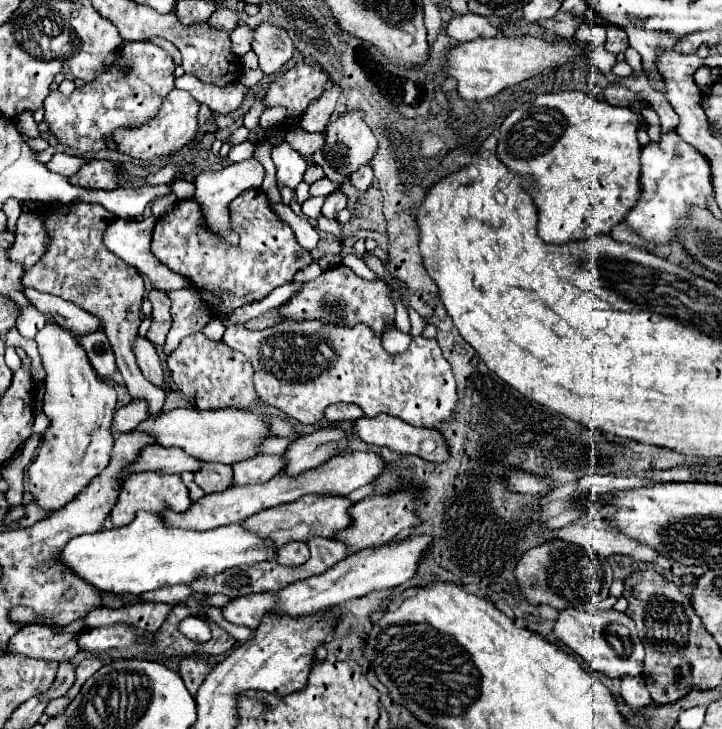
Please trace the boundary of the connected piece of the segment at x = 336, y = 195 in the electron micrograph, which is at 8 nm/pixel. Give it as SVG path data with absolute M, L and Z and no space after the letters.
M337 189L337 191L333 191L333 193L325 199L321 213L323 213L325 217L329 217L329 219L335 219L335 213L341 211L341 209L345 209L345 207L347 207L347 201L349 201L349 195L347 195L343 189Z

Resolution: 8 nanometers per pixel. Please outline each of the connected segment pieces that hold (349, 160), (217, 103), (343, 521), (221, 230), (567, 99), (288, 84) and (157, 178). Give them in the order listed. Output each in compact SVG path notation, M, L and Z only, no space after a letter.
M361 111L345 113L327 125L323 157L331 169L349 177L377 155L377 139L365 127Z
M193 75L177 77L175 87L189 91L199 103L207 105L217 115L233 113L235 109L241 107L243 99L247 95L247 87L241 85L239 81L235 81L233 85L225 87L225 89L221 89L221 87L215 87L215 85L205 85Z
M305 495L295 503L287 503L287 505L279 505L273 509L265 509L259 511L257 517L249 517L243 521L245 527L249 527L251 531L257 531L259 535L269 535L271 539L277 539L277 547L289 543L289 541L303 541L309 535L321 535L321 537L333 537L339 531L347 529L351 525L351 517L349 517L349 507L353 505L353 501L349 497L341 497L341 495Z
M257 159L231 163L231 165L227 165L221 171L205 171L205 173L199 173L195 177L195 195L193 195L193 199L201 205L201 211L203 211L205 219L207 219L209 227L213 231L217 231L219 235L223 235L225 239L229 239L229 243L237 243L237 233L231 231L231 227L229 227L229 221L231 221L231 217L229 217L229 203L239 193L243 193L245 189L261 187L263 177L265 177L265 171L263 171L263 167L261 167L261 163Z
M583 91L539 95L503 119L497 135L497 157L511 173L527 173L533 177L533 185L527 191L537 207L537 231L545 243L567 243L609 233L631 211L639 199L641 175L637 123L637 113L629 107L613 107L607 101L591 99Z
M297 63L293 69L289 69L285 75L277 77L271 83L265 95L265 103L267 107L283 105L289 117L303 115L309 101L323 93L327 81L329 79L325 79L321 67L313 67L313 63Z
M169 165L169 167L163 167L163 169L159 169L157 173L149 175L149 177L145 179L145 183L147 183L147 185L159 185L159 183L171 183L171 181L173 181L173 175L175 175L175 165Z

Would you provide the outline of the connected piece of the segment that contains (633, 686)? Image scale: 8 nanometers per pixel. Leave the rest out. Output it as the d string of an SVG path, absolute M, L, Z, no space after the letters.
M639 677L639 679L621 679L621 697L635 713L641 713L643 709L655 705L649 691L647 691L647 685L645 685L643 677Z

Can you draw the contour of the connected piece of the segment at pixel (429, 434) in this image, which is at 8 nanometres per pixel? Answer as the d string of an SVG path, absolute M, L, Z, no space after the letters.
M379 415L379 417L361 417L355 421L353 425L355 433L359 439L363 439L369 445L377 445L377 447L389 447L395 453L401 455L417 455L425 461L431 463L441 463L445 459L449 459L449 445L445 441L445 437L437 431L437 429L429 429L429 427L413 427L397 417L389 417L389 415Z

